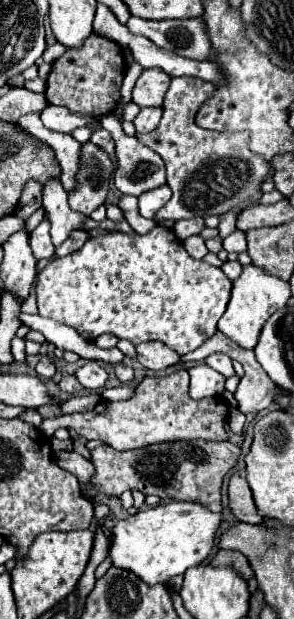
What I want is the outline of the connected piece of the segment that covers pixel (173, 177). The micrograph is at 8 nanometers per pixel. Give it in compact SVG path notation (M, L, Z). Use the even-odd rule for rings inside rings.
M174 77L164 99L160 125L152 133L138 137L164 159L168 187L172 189L170 201L154 215L156 223L166 219L190 219L196 215L222 215L230 207L246 201L260 187L260 181L270 169L264 159L256 159L256 155L248 151L248 135L204 131L202 127L196 127L196 111L200 109L200 103L212 95L212 91L214 85L204 79Z

